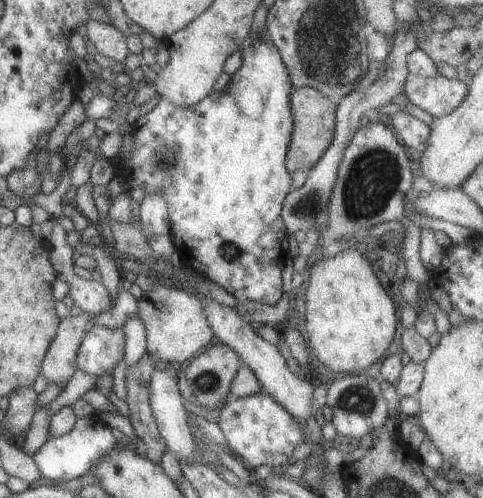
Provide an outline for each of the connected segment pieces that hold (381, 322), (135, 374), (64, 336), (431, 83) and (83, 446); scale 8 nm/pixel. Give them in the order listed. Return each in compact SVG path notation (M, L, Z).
M348 238L348 247L338 252L333 257L326 257L316 261L309 273L308 288L305 292L305 320L307 321L306 331L308 334L308 344L312 346L314 356L322 362L326 368L332 372L340 374L363 373L370 368L374 362L384 358L384 352L394 336L396 336L396 308L392 298L380 284L380 279L376 276L372 264L362 256L362 252L354 250L354 239Z
M144 354L134 366L127 366L125 371L125 386L127 390L126 404L129 408L129 420L135 434L146 444L146 458L161 462L165 450L165 440L162 438L157 420L151 407L149 381L156 366L150 360L150 354Z
M82 311L81 314L77 316L70 315L60 320L58 324L58 330L56 330L56 336L52 338L52 344L46 352L46 356L42 361L41 373L44 374L47 384L58 384L62 391L70 379L72 374L76 372L76 357L78 356L78 350L84 342L84 336L88 330L94 328L94 318L100 316L100 314L90 314L90 312Z
M408 73L402 94L410 105L426 110L430 116L441 117L462 104L467 95L467 85L440 74L432 78Z
M99 417L76 419L74 428L58 437L49 437L45 444L34 454L33 459L40 470L42 481L66 482L78 478L96 468L100 460L117 446L116 438L112 435L111 427Z

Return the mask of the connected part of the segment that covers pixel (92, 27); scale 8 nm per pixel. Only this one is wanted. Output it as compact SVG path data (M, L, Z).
M90 19L86 24L88 42L95 52L103 54L106 58L112 58L119 62L120 67L129 54L127 37L122 34L113 24L96 22Z

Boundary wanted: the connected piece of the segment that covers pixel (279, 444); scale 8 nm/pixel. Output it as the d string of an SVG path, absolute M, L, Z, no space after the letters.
M264 391L229 400L222 406L217 424L225 436L228 450L251 470L259 466L275 468L284 465L292 458L294 448L304 443L304 432L296 424L294 416L290 416L282 404Z

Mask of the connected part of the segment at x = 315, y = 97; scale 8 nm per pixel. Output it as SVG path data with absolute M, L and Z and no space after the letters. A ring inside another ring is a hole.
M293 87L290 108L294 116L294 128L286 154L286 168L292 175L301 170L309 173L332 144L336 130L337 101L326 98L326 95L314 90L314 87Z

